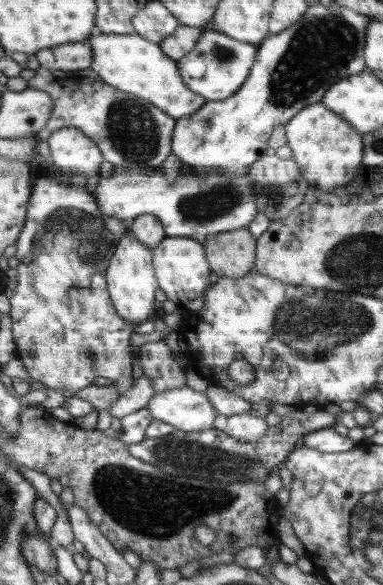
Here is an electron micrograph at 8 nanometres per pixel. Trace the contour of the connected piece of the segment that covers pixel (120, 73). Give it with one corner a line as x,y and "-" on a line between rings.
95,32
87,41
92,47
90,69
108,85
148,100
174,119
196,113
204,105
206,99
184,85
177,61
168,57
159,43
144,39
136,33
120,35

